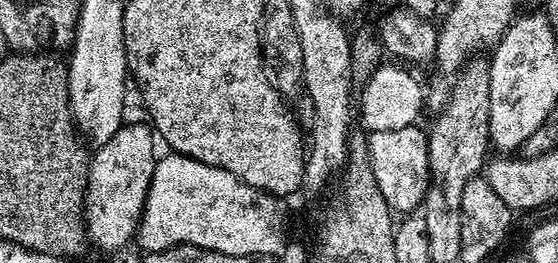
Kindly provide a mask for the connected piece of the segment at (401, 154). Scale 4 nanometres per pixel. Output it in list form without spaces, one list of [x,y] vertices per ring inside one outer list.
[[[418,123],[373,130],[370,142],[372,159],[376,167],[376,179],[380,179],[380,187],[384,187],[384,195],[395,214],[418,215],[425,208],[426,190],[430,183],[426,134],[423,126],[421,129]]]

